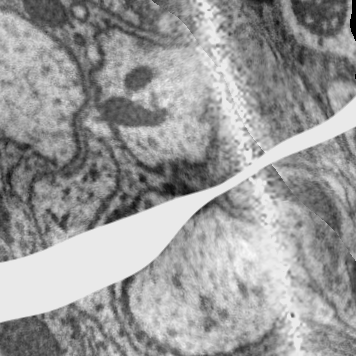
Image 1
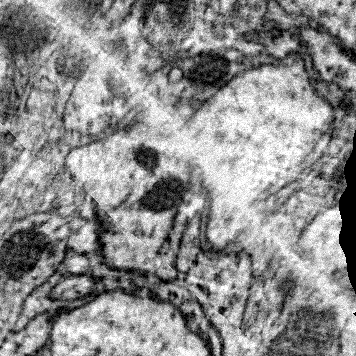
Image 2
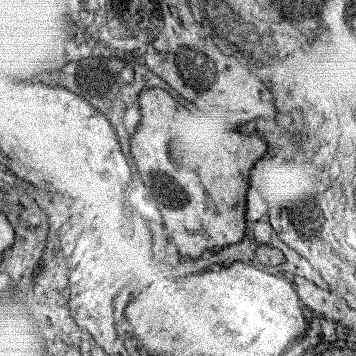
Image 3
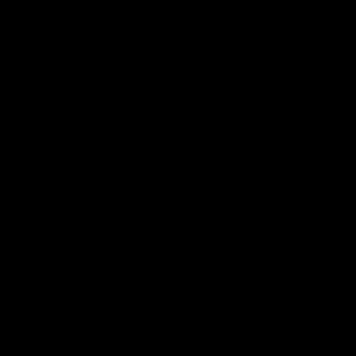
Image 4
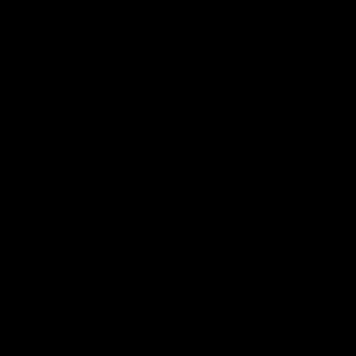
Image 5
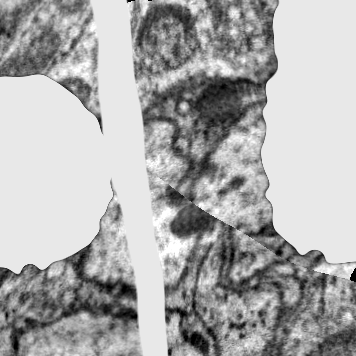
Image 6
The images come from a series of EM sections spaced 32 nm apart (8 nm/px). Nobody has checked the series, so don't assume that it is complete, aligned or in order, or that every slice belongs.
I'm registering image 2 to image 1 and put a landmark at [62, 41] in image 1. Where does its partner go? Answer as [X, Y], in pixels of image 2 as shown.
[196, 103]

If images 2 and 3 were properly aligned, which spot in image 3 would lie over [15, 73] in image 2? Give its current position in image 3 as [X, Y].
[321, 33]

